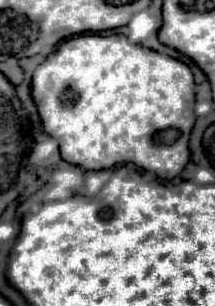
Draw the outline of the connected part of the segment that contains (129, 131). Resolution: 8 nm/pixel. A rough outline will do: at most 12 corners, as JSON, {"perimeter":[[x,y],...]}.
{"perimeter":[[123,34],[65,40],[31,98],[61,158],[189,162],[189,66]]}

